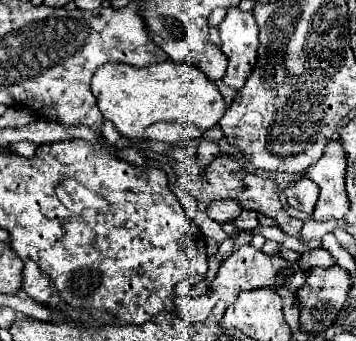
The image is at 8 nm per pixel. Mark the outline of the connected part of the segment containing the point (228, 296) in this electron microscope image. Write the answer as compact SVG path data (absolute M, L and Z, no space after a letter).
M244 244L222 262L216 278L210 284L208 294L200 296L200 298L180 296L176 300L176 304L184 316L194 320L194 316L204 318L212 310L212 306L220 300L224 300L226 304L234 304L234 300L238 300L238 294L242 290L254 290L254 288L268 286L268 288L274 288L278 292L278 296L288 298L288 296L294 296L298 292L298 288L302 288L304 280L306 280L306 272L302 272L296 264L284 260L282 256L268 256L262 250L256 250L252 244Z

